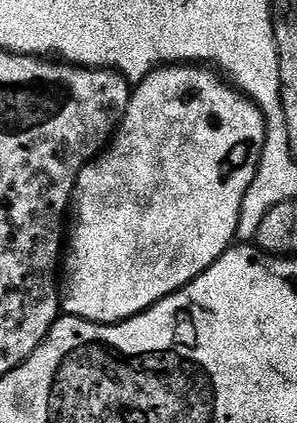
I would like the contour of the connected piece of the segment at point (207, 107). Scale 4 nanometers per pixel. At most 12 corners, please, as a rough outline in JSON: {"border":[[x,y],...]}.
{"border":[[135,82],[78,175],[60,307],[116,325],[237,240],[264,112]]}

